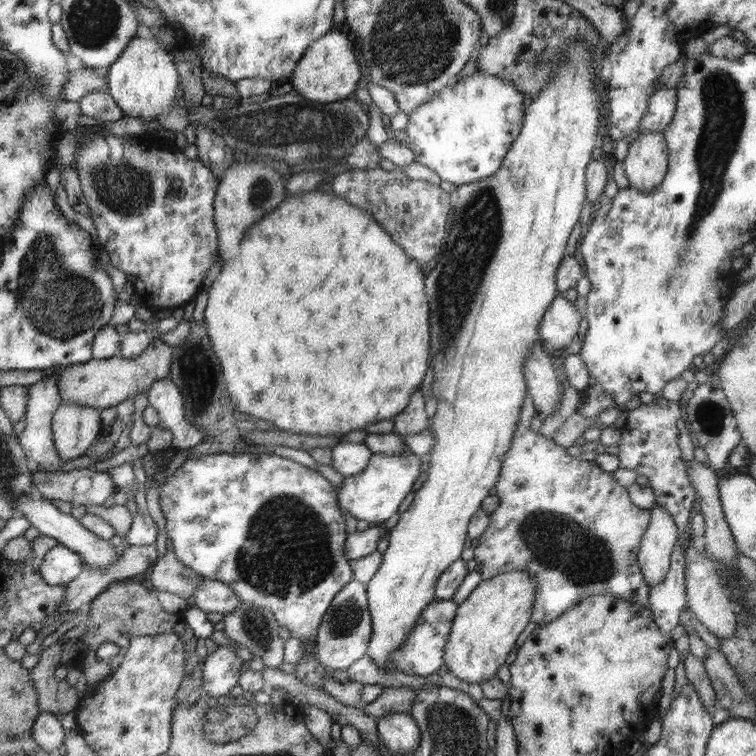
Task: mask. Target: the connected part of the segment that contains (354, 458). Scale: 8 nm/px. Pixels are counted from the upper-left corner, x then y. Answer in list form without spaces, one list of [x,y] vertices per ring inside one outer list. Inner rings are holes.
[[[342,442],[331,448],[331,466],[344,477],[362,472],[372,458],[373,452],[362,442]]]

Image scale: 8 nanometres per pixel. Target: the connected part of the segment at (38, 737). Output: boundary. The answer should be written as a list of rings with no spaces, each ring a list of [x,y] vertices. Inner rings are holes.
[[[41,711],[31,736],[46,752],[55,755],[65,738],[65,728],[60,723],[60,715]]]

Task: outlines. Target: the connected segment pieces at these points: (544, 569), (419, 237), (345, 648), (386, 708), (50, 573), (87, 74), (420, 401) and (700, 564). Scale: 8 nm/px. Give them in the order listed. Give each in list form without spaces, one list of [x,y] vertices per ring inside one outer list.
[[[527,392],[512,448],[506,453],[501,476],[494,485],[500,504],[491,513],[490,524],[478,538],[474,550],[476,569],[484,580],[514,570],[534,575],[538,596],[533,606],[533,619],[540,627],[569,612],[578,602],[598,595],[620,598],[650,609],[650,587],[638,562],[641,541],[651,521],[650,510],[635,504],[629,496],[629,489],[622,486],[613,473],[604,471],[596,463],[570,455],[552,438],[533,431],[530,421],[536,414]]]
[[[382,167],[374,169],[346,170],[334,178],[332,190],[338,197],[346,199],[370,214],[392,235],[394,242],[399,243],[418,262],[430,262],[444,244],[446,222],[450,206],[450,194],[440,186],[426,181],[412,181],[404,169],[388,171]]]
[[[353,580],[337,595],[325,614],[315,638],[315,655],[322,668],[346,671],[361,660],[369,650],[373,636],[373,620],[368,608],[368,588]]]
[[[385,687],[380,696],[362,707],[364,713],[372,717],[376,717],[377,721],[386,714],[394,714],[394,712],[410,713],[410,708],[414,704],[416,698],[416,690],[410,687]]]
[[[58,544],[46,554],[41,576],[50,586],[68,586],[81,575],[83,559],[68,547]]]
[[[86,67],[80,68],[70,74],[69,81],[65,84],[65,90],[63,90],[61,100],[77,102],[90,92],[98,92],[107,88],[106,76],[98,75],[96,70]]]
[[[421,390],[414,392],[408,408],[393,418],[392,432],[403,436],[404,434],[418,434],[428,428],[430,419],[426,413],[426,397]]]
[[[689,542],[686,547],[685,556],[685,584],[686,584],[686,607],[696,614],[696,618],[702,622],[714,636],[720,638],[732,638],[736,636],[736,626],[738,626],[739,608],[731,600],[727,590],[723,586],[721,574],[717,570],[714,562],[704,554],[704,550],[696,548],[696,542]]]

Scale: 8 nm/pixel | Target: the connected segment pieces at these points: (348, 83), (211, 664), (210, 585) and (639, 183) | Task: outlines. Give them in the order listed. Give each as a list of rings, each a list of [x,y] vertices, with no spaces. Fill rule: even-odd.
[[[330,32],[326,34],[326,38],[318,38],[313,46],[306,50],[305,57],[293,71],[293,77],[289,82],[298,93],[313,102],[330,103],[352,99],[352,96],[355,96],[354,90],[358,88],[360,82],[360,66],[356,62],[356,54],[352,54],[352,42],[342,32]]]
[[[218,645],[203,662],[203,694],[219,697],[230,693],[241,680],[245,668],[234,647]]]
[[[201,577],[193,596],[196,599],[195,606],[207,613],[220,612],[225,615],[241,604],[240,598],[228,587],[228,584],[206,577]]]
[[[662,131],[642,132],[629,144],[626,158],[622,161],[630,187],[638,194],[654,193],[665,181],[669,170],[669,148]]]

